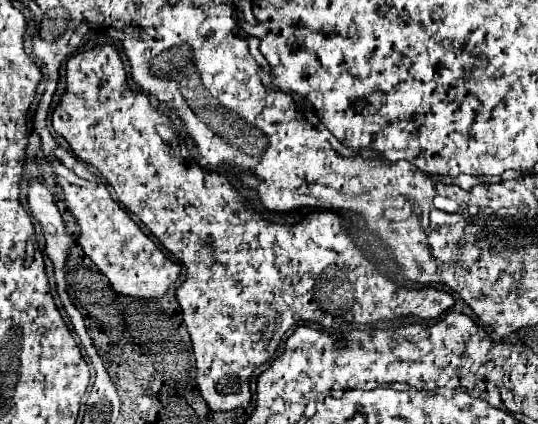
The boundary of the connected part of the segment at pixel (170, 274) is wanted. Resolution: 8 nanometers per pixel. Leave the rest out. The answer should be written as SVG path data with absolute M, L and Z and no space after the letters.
M57 178L57 184L65 190L67 208L73 212L81 228L79 244L107 277L113 290L133 298L163 298L169 286L177 282L181 268L169 260L149 236L143 234L143 230L129 218L123 208L119 208L107 186L99 182L93 188L83 188L79 184L69 184L65 178Z

